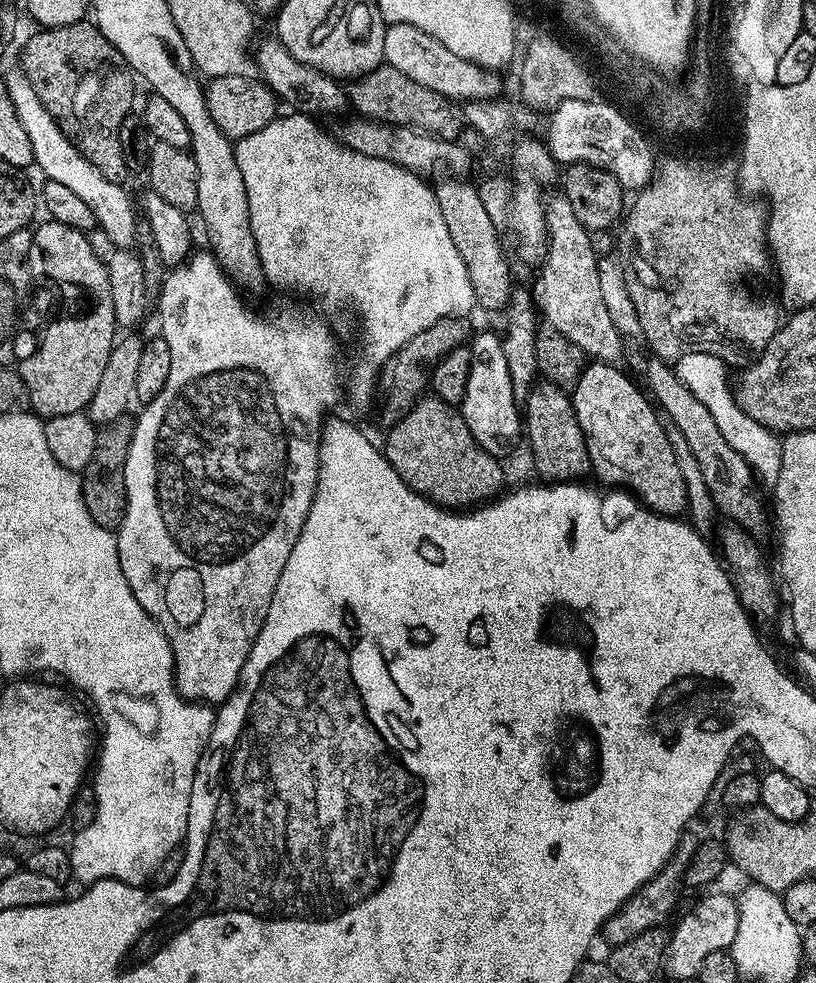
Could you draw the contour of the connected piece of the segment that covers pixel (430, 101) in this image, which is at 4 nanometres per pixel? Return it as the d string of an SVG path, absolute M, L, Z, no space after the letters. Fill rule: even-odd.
M381 66L367 72L364 76L355 77L347 85L348 99L353 109L357 108L361 117L370 120L379 120L381 124L401 124L417 128L420 132L429 132L439 140L457 139L460 128L462 129L462 116L456 112L448 97L440 96L434 90L426 90L426 86L418 86L414 78L406 78L402 70L394 70Z

